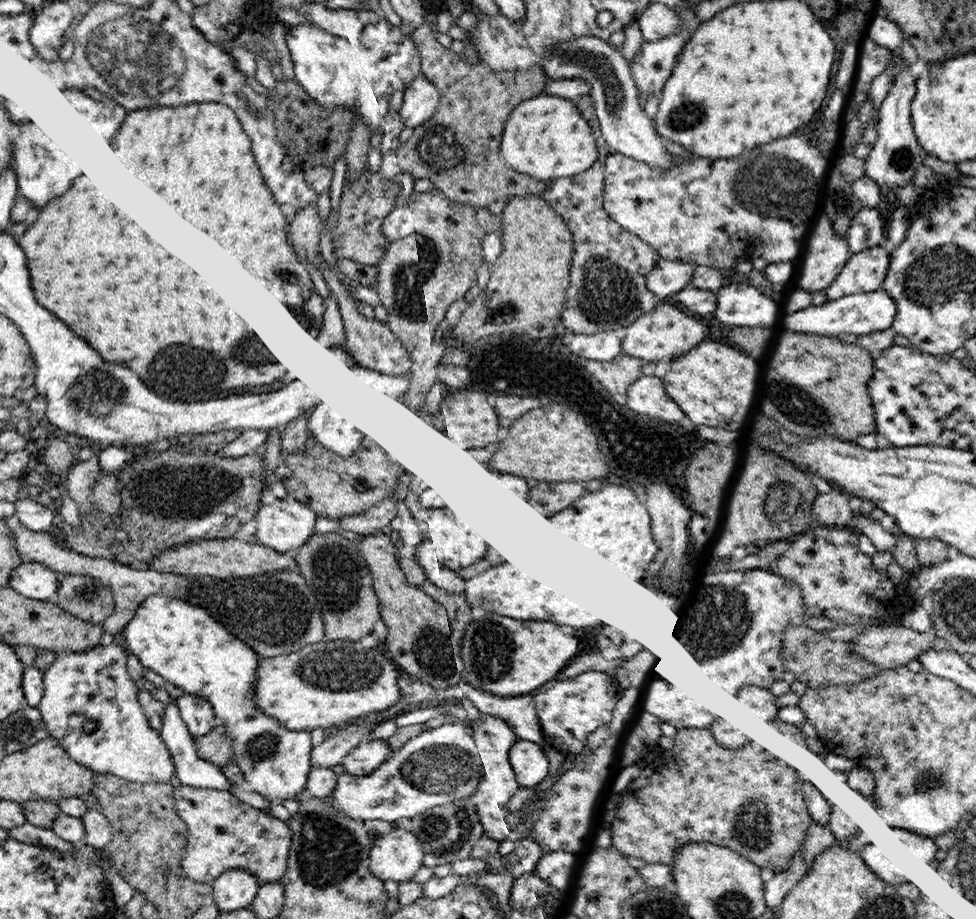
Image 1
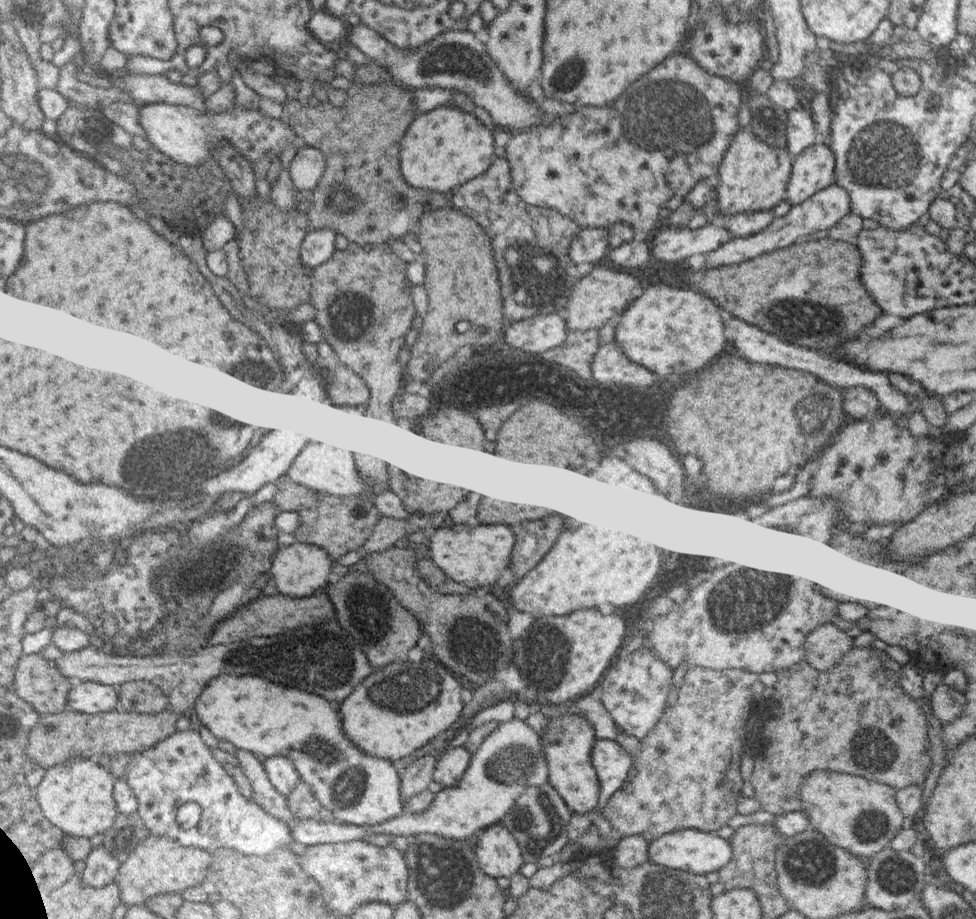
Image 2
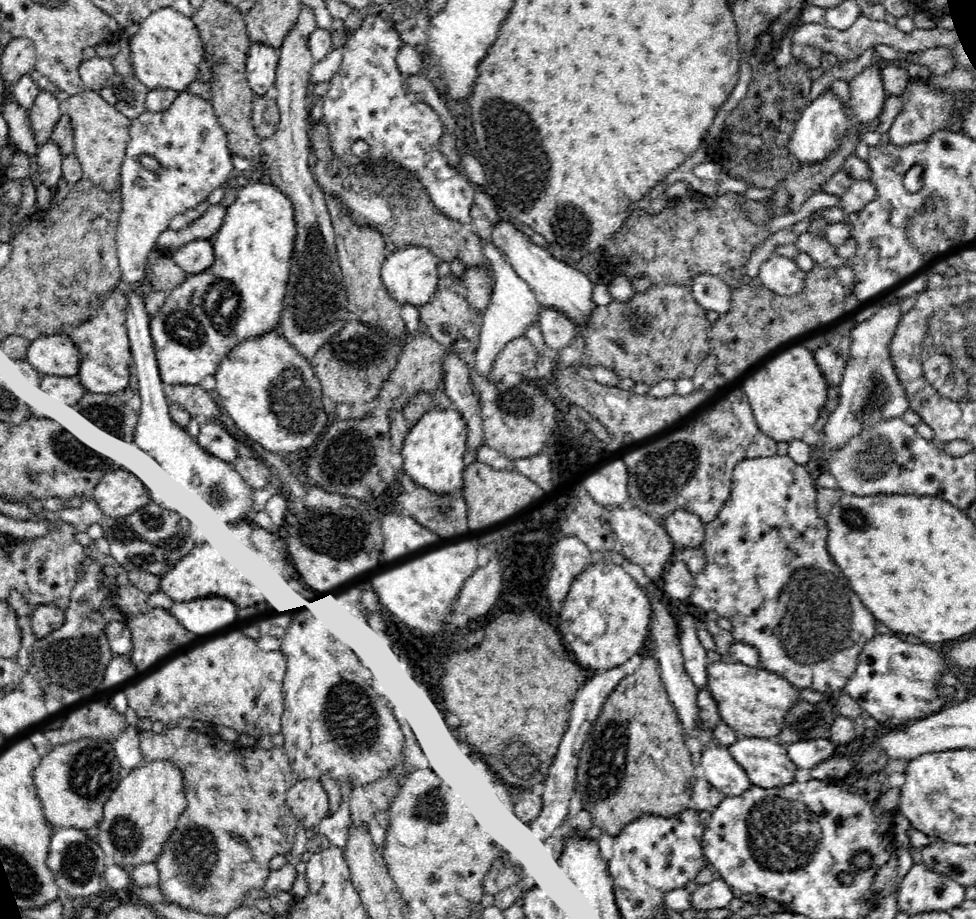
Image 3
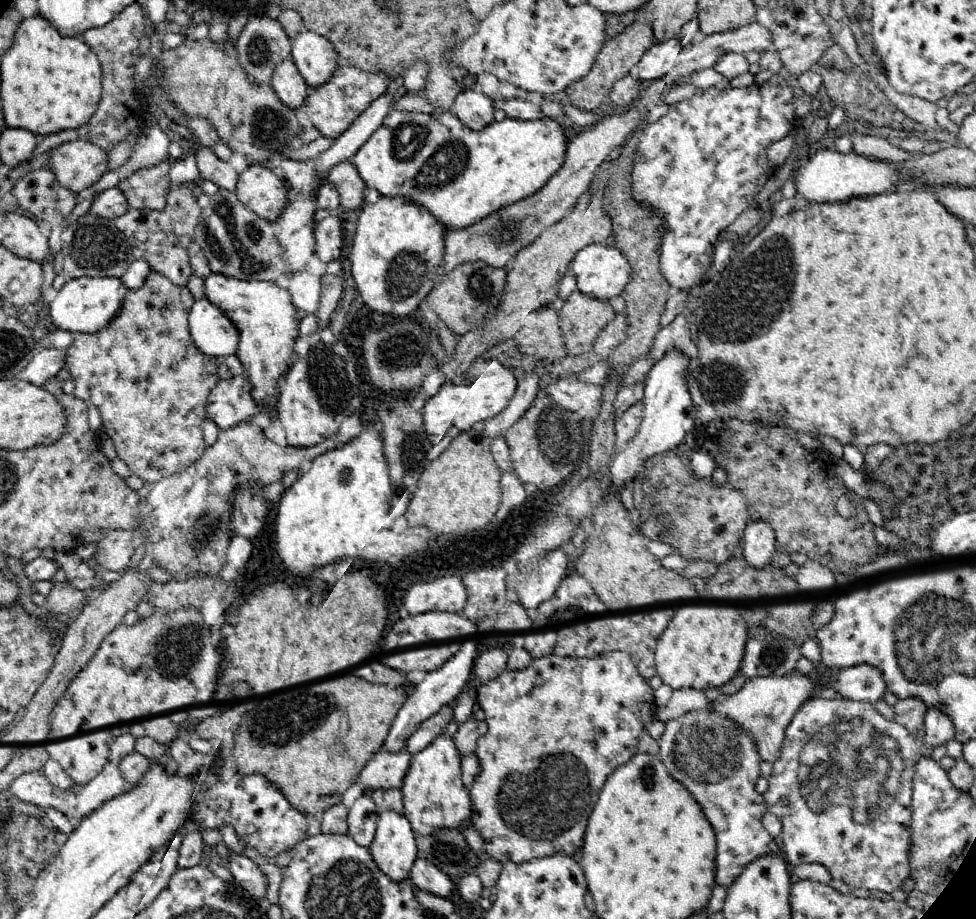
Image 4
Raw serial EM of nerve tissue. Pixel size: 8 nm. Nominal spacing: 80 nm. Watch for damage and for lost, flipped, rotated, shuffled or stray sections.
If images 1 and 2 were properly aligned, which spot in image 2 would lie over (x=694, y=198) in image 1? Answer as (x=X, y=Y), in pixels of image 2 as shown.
(x=595, y=155)

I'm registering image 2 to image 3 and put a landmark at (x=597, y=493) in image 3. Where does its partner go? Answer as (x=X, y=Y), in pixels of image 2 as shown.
(x=551, y=340)

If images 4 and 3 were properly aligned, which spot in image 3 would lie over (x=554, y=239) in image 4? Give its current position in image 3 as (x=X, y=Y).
(x=348, y=261)

